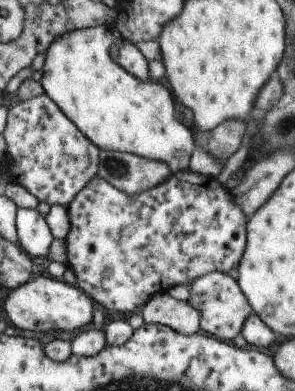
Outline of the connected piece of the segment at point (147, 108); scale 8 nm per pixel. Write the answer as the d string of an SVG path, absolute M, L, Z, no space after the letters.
M111 26L84 27L57 36L46 49L40 85L49 100L72 122L77 130L98 150L134 154L145 160L163 162L170 174L189 169L191 130L184 121L175 118L175 106L169 90L153 80L139 80L127 73L109 57L111 43L120 43L119 32Z

